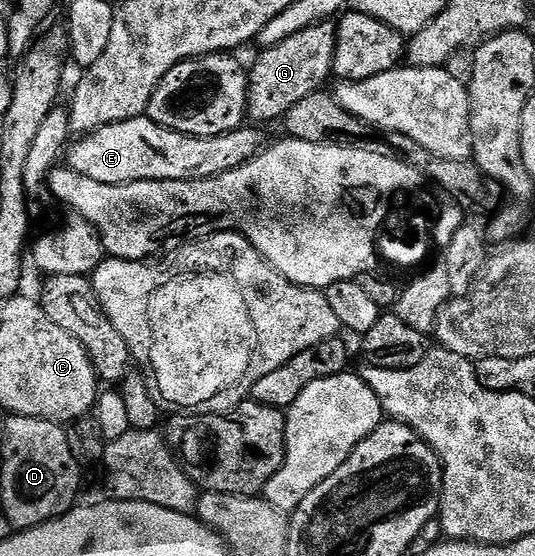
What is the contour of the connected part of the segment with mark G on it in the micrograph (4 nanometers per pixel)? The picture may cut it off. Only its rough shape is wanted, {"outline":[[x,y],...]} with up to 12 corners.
{"outline":[[317,23],[248,71],[255,124],[327,86],[337,26]]}

